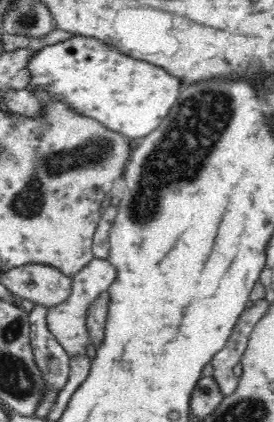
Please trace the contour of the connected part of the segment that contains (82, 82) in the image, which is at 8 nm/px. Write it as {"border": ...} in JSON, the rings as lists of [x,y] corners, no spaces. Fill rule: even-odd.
{"border":[[[73,36],[42,47],[28,63],[29,89],[44,87],[50,97],[64,97],[71,109],[93,117],[128,139],[145,137],[159,125],[179,97],[181,83],[161,67],[121,53],[94,37]]]}

